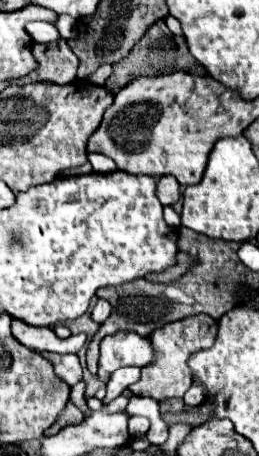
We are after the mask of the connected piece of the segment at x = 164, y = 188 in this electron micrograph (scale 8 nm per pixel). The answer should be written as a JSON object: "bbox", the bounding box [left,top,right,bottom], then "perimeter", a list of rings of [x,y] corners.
{"bbox":[156,175,182,205],"perimeter":[[[164,175],[164,177],[158,179],[156,195],[158,195],[162,205],[174,205],[180,199],[180,195],[182,195],[182,187],[172,175]]]}

